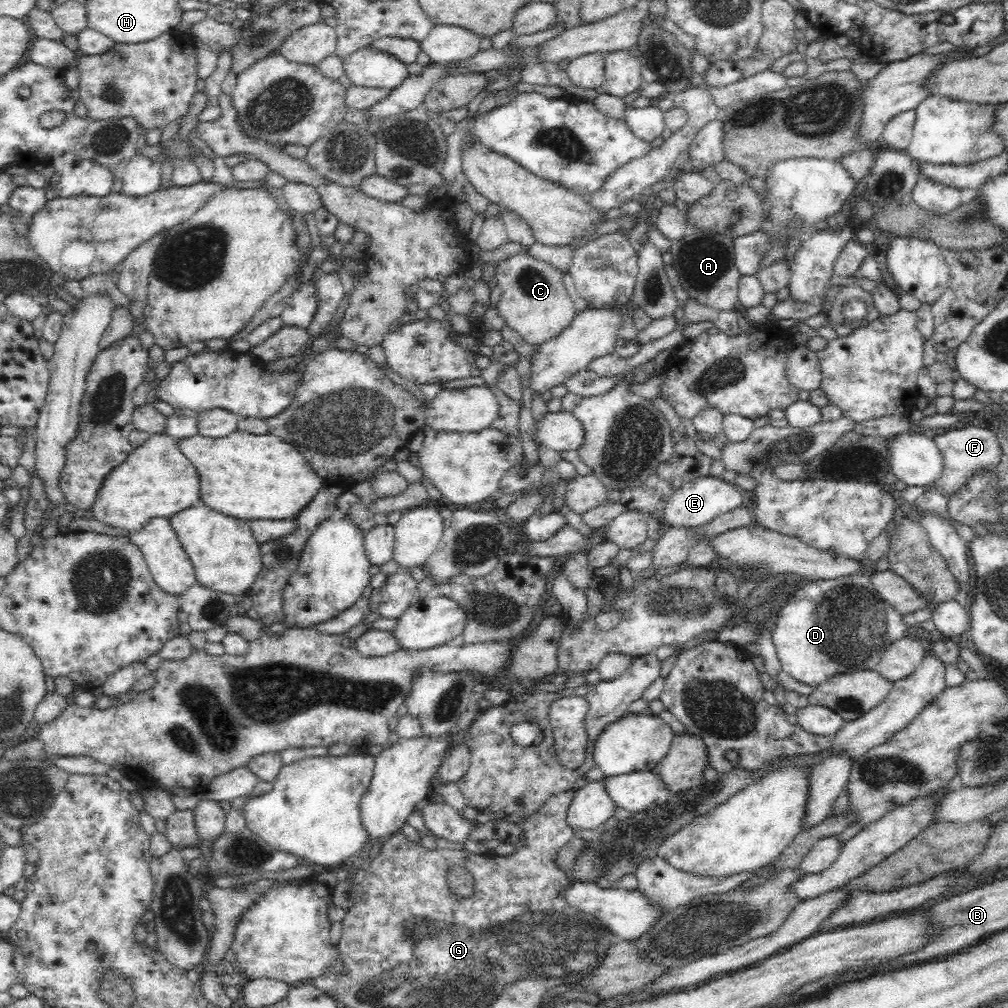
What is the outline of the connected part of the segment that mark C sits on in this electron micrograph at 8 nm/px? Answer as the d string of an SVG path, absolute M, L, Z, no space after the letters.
M526 251L509 256L506 260L498 261L495 265L495 274L498 283L497 288L502 290L500 300L495 304L498 314L504 318L505 325L517 332L528 344L538 346L557 337L576 316L577 311L574 309L574 302L563 284L563 272L547 262L536 260Z

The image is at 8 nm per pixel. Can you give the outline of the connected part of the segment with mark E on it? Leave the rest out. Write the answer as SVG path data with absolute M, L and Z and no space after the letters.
M703 476L685 482L677 488L664 507L663 527L696 527L710 522L713 518L742 505L742 494L732 482L726 482L722 477Z

